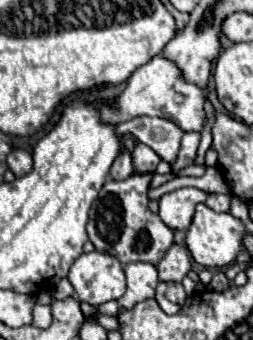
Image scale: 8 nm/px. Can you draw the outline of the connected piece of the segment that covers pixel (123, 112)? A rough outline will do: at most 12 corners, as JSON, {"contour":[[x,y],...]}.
{"contour":[[161,51],[99,108],[105,124],[159,116],[205,126],[205,92]]}

